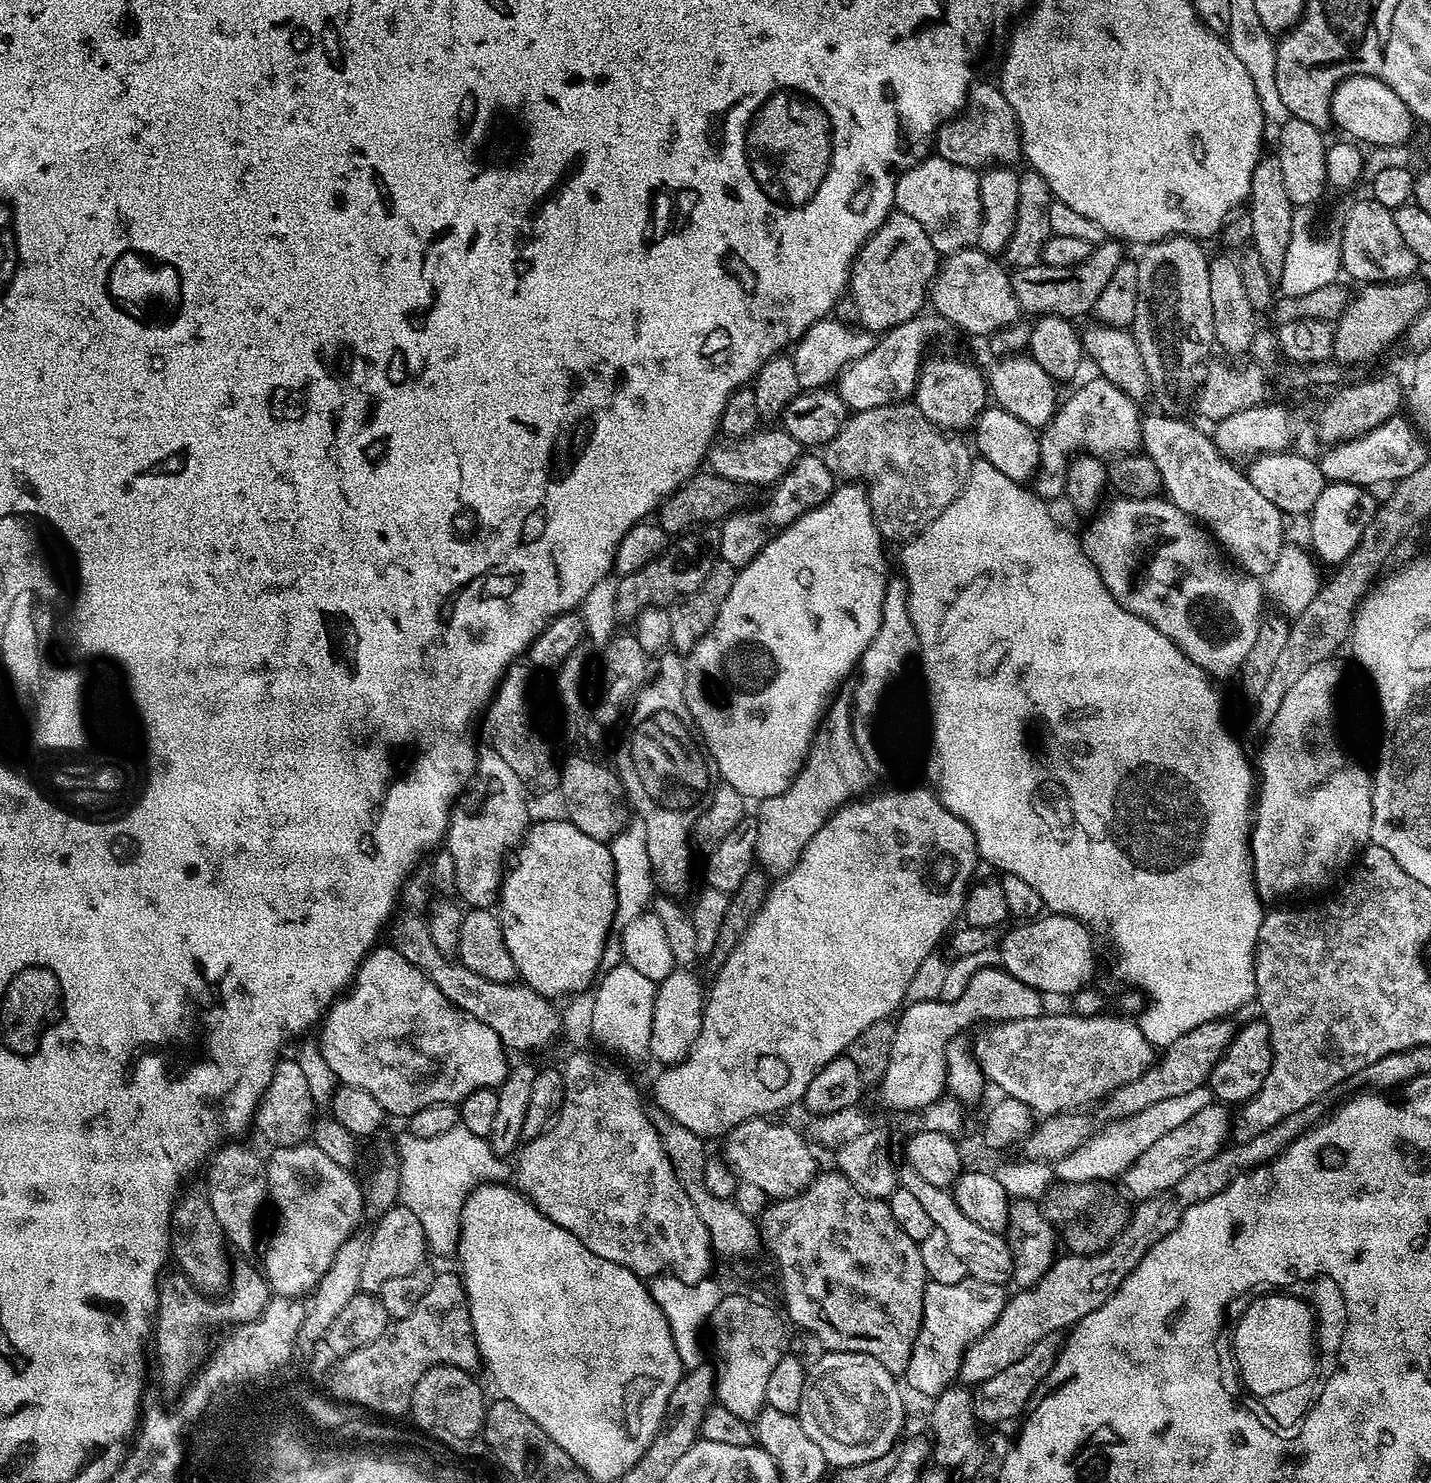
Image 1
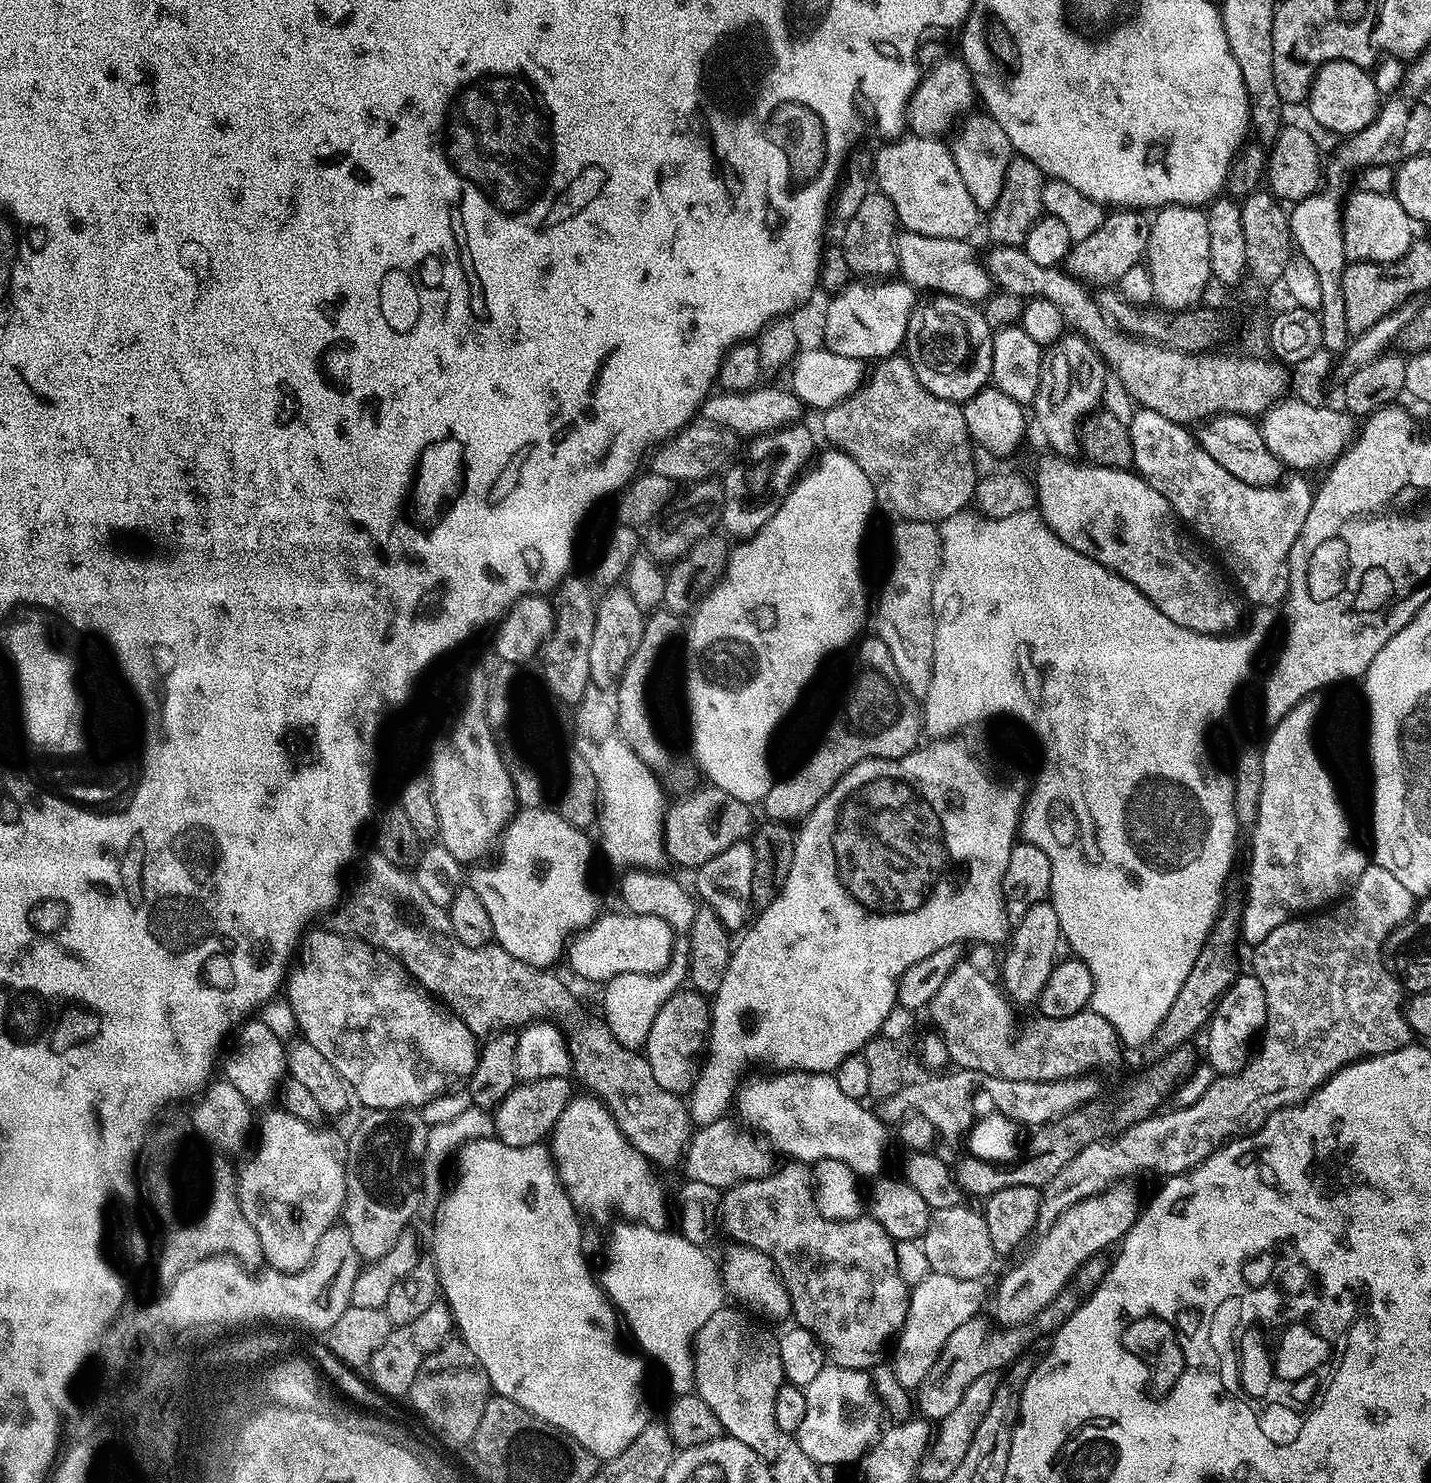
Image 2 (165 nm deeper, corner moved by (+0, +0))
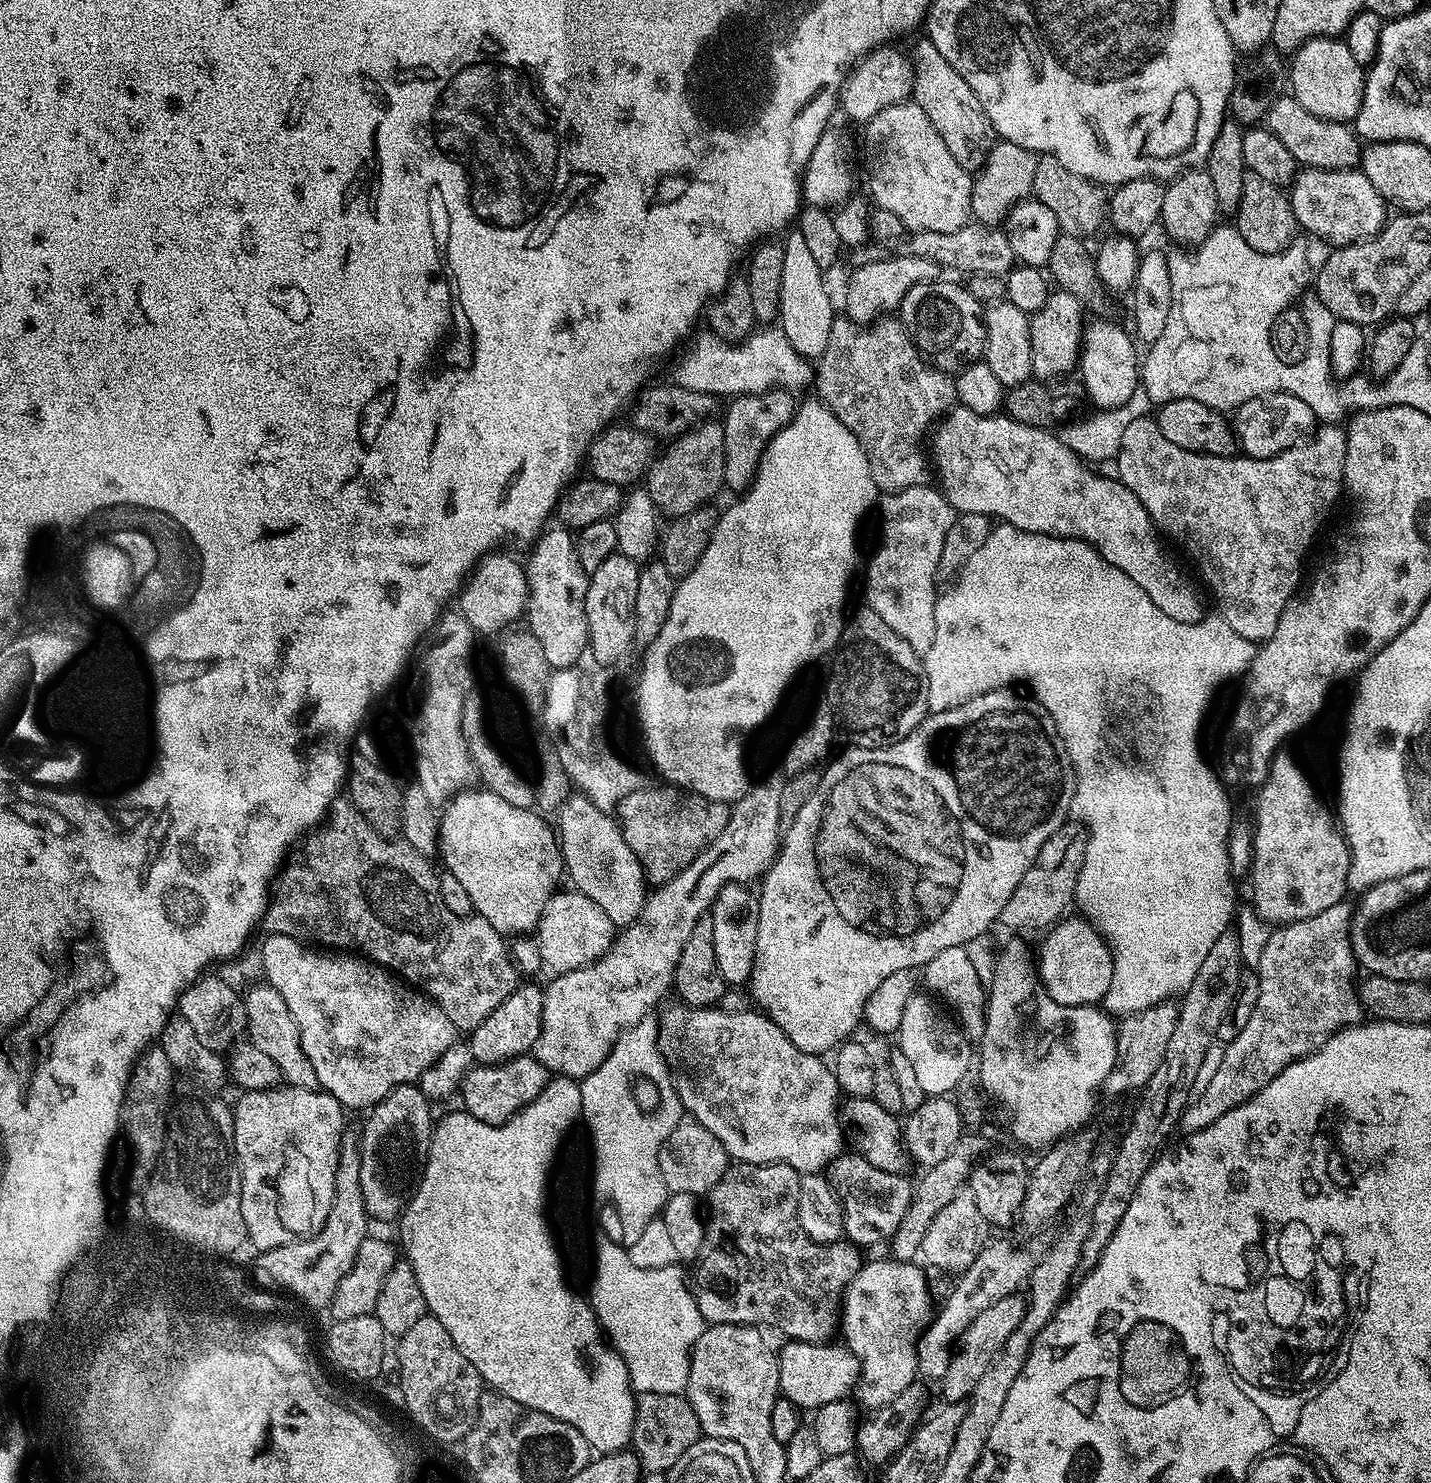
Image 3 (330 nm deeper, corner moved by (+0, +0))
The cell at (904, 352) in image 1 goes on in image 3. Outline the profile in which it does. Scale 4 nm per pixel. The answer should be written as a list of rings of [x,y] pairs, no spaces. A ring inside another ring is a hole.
[[[778,326],[757,327],[739,344],[730,344],[711,330],[704,330],[698,336],[691,341],[688,356],[682,357],[672,368],[671,383],[680,388],[698,390],[717,398],[735,398],[768,392],[772,388],[797,390],[813,383],[814,368],[809,357],[798,354]]]

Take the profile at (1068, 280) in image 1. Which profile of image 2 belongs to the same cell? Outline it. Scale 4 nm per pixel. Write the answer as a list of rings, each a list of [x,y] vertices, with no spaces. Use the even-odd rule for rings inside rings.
[[[1135,208],[1109,211],[1104,217],[1102,226],[1098,226],[1098,230],[1090,234],[1090,238],[1073,243],[1072,249],[1068,251],[1068,257],[1063,262],[1063,267],[1085,285],[1115,285],[1122,278],[1122,274],[1130,270],[1130,266],[1141,263],[1145,259],[1151,229],[1149,217],[1143,211]]]

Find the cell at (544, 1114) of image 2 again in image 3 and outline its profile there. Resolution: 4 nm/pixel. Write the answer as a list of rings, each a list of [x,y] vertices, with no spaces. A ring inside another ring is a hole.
[[[525,1054],[516,1056],[501,1064],[485,1064],[473,1066],[464,1075],[460,1084],[460,1094],[465,1099],[465,1111],[469,1116],[478,1118],[478,1122],[487,1124],[505,1124],[512,1116],[520,1111],[548,1085],[550,1073],[542,1062],[536,1060],[535,1055]]]

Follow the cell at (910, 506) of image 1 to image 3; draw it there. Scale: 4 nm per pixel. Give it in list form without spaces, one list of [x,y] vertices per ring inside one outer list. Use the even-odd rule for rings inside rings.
[[[837,315],[832,321],[830,342],[826,342],[826,350],[814,368],[815,395],[858,438],[868,459],[872,481],[884,494],[918,488],[927,481],[924,479],[930,476],[930,456],[926,451],[926,437],[957,403],[955,379],[932,367],[920,355],[907,327],[899,319],[892,319],[896,318],[881,318],[865,326],[848,319],[847,315]]]

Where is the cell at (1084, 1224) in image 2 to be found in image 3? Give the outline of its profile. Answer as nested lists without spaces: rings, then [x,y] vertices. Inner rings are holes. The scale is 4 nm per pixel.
[[[1023,1295],[1007,1296],[994,1302],[994,1306],[982,1310],[982,1314],[978,1314],[978,1318],[974,1318],[974,1322],[970,1322],[970,1326],[960,1335],[960,1339],[954,1345],[946,1374],[938,1381],[938,1388],[944,1395],[941,1397],[947,1403],[958,1404],[967,1401],[974,1386],[978,1386],[978,1378],[982,1378],[986,1366],[990,1366],[990,1358],[994,1358],[994,1354],[1000,1349],[1002,1342],[1006,1342],[1006,1338],[1010,1338],[1010,1334],[1014,1334],[1014,1330],[1018,1328],[1018,1322],[1022,1322],[1025,1303]]]

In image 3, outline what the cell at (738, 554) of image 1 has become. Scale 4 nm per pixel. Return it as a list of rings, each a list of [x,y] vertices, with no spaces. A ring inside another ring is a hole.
[[[772,388],[768,392],[737,396],[731,401],[732,404],[724,412],[722,423],[724,425],[724,488],[733,488],[736,494],[743,493],[752,484],[756,472],[760,469],[760,460],[764,456],[768,443],[784,429],[794,418],[798,407],[793,393],[786,388]]]

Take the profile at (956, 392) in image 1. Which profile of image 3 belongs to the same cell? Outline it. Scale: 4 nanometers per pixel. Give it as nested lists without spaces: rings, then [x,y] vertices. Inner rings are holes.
[[[941,278],[926,284],[915,284],[906,298],[902,298],[898,312],[920,355],[938,371],[955,374],[983,357],[986,326],[982,305],[963,283],[951,284],[947,278]]]

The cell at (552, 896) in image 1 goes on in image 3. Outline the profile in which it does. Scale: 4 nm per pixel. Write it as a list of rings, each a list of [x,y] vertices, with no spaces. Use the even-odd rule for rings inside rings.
[[[487,790],[476,791],[457,792],[447,801],[448,809],[439,817],[438,852],[444,855],[443,867],[462,882],[466,894],[470,894],[475,915],[490,922],[501,934],[527,933],[539,925],[542,905],[557,887],[556,879],[565,871],[560,841],[553,825],[548,825],[539,811],[510,806],[510,802]]]

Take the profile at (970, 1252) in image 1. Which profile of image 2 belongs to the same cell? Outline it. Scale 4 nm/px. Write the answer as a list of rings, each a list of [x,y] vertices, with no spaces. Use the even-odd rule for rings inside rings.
[[[782,1070],[770,1076],[747,1077],[737,1088],[734,1097],[734,1108],[738,1110],[737,1117],[751,1129],[758,1131],[774,1147],[788,1155],[796,1162],[815,1162],[834,1158],[850,1170],[854,1170],[857,1177],[876,1178],[881,1175],[880,1167],[884,1164],[884,1155],[888,1152],[889,1125],[881,1120],[875,1111],[872,1112],[859,1100],[848,1097],[838,1087],[835,1075],[826,1072],[798,1072]]]

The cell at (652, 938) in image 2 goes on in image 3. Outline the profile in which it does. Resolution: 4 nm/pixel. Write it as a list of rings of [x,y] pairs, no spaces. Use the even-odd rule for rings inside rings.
[[[575,890],[560,891],[553,891],[544,901],[538,925],[541,965],[545,969],[553,968],[551,971],[556,974],[593,964],[598,957],[605,956],[614,943],[614,927],[598,903]]]

